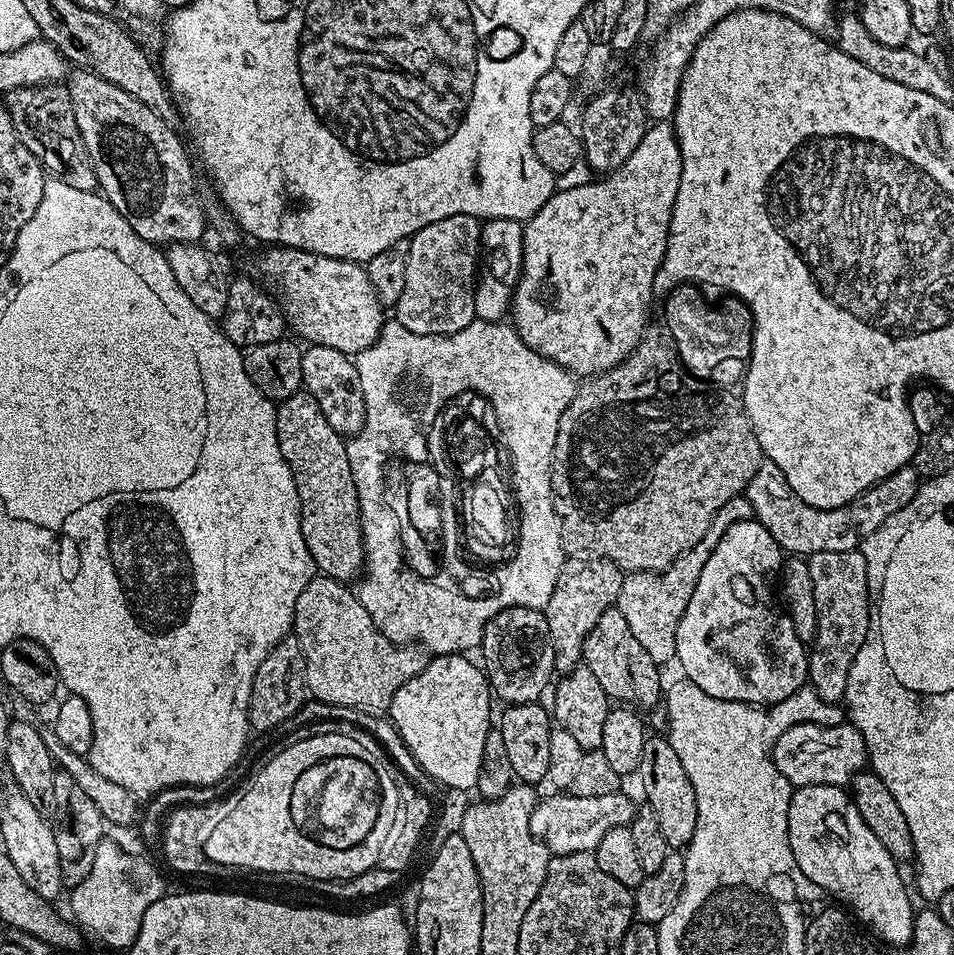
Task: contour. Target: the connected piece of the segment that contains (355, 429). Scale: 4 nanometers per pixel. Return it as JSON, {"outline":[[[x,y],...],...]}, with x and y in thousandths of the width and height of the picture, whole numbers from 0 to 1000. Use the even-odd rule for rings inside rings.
{"outline":[[[323,360],[316,368],[314,374],[319,397],[318,409],[327,415],[329,421],[333,421],[338,434],[342,434],[342,442],[350,446],[355,457],[362,459],[374,457],[382,445],[382,418],[372,376],[358,366],[350,366],[336,360]]]}

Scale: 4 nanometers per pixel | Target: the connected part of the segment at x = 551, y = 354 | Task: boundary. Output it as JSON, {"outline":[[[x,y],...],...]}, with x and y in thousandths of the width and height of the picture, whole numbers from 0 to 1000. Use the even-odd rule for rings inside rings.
{"outline":[[[700,128],[684,129],[675,138],[673,149],[665,153],[665,161],[652,170],[644,179],[621,186],[616,193],[605,195],[600,199],[582,200],[579,206],[556,227],[549,235],[549,273],[545,284],[545,294],[541,296],[541,307],[537,310],[535,335],[541,349],[564,371],[568,371],[577,379],[589,383],[605,396],[628,394],[649,386],[650,380],[657,375],[672,356],[676,355],[678,333],[681,330],[683,314],[686,315],[686,289],[694,279],[694,270],[698,266],[698,253],[702,245],[702,230],[706,224],[706,212],[711,207],[711,195],[715,182],[715,161],[709,148],[709,136]]]}

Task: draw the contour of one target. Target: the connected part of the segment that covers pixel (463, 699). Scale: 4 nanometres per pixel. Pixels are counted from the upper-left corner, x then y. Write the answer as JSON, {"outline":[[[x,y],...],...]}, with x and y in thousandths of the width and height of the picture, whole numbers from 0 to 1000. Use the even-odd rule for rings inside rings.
{"outline":[[[457,685],[449,695],[421,718],[409,735],[406,749],[421,769],[430,790],[466,826],[498,826],[505,781],[518,754],[518,726],[507,701],[486,685]]]}

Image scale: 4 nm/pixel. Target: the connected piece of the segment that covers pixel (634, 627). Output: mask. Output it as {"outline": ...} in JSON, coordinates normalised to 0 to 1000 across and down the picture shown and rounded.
{"outline":[[[783,518],[765,521],[765,526],[761,526],[761,530],[753,534],[748,547],[744,547],[744,555],[736,559],[736,568],[719,576],[719,580],[712,582],[701,595],[692,599],[660,599],[655,602],[645,636],[650,638],[652,647],[656,647],[665,668],[669,668],[669,673],[677,680],[681,689],[686,689],[688,696],[697,697],[696,695],[709,691],[711,651],[718,649],[719,635],[723,635],[727,614],[732,614],[732,605],[736,605],[736,593],[740,593],[740,588],[744,588],[744,580],[748,580],[748,572],[753,572],[757,559],[761,559],[765,551],[779,545],[787,545],[789,540]]]}

